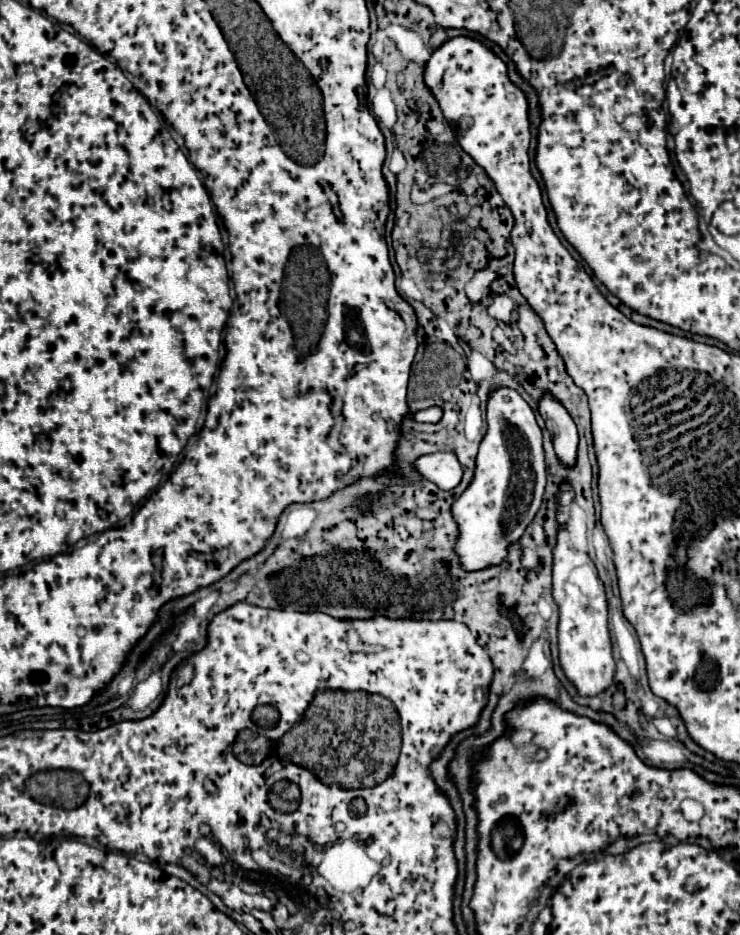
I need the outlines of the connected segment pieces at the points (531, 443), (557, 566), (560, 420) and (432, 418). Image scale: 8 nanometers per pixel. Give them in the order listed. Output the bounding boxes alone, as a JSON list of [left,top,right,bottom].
[[452,389,546,573],[552,483,616,697],[538,395,578,467],[414,407,442,423]]

